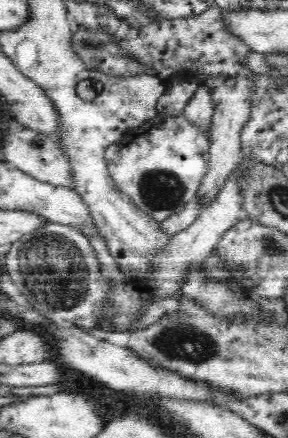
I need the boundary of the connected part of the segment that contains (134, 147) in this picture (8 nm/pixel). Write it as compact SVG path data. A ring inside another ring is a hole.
M183 115L174 119L154 116L138 127L129 129L116 143L107 146L105 156L109 176L113 186L134 202L140 212L146 213L153 221L160 222L187 208L195 199L208 163L208 145L208 136L204 136L198 128L186 124Z

